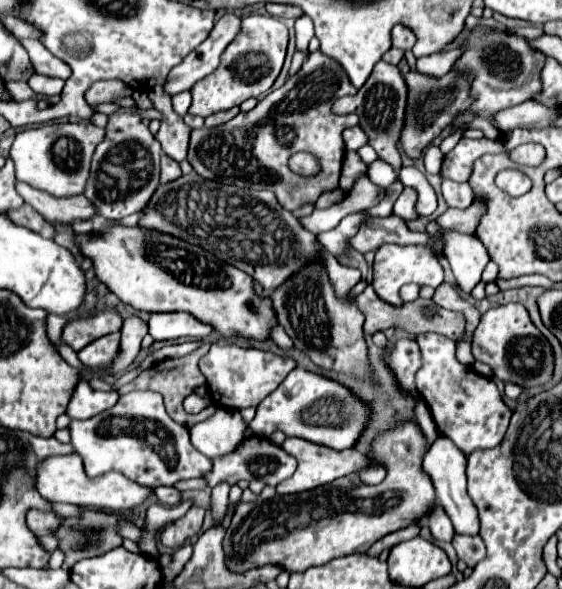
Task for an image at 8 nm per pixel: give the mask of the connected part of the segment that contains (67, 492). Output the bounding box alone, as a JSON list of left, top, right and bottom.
[37,453,151,513]

